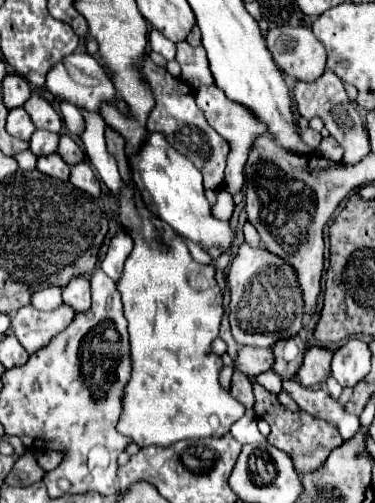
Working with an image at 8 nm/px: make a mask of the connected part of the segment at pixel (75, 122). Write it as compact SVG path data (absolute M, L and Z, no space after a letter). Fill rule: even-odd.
M62 101L62 103L60 103L60 113L62 113L64 124L70 133L81 135L84 132L84 119L80 111L78 111L72 103Z

